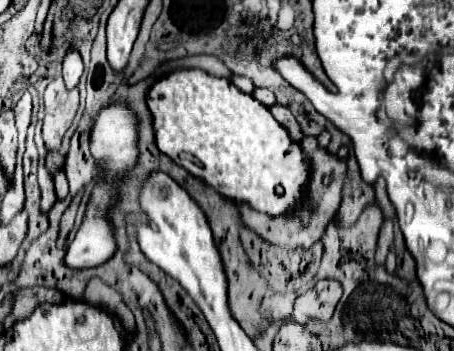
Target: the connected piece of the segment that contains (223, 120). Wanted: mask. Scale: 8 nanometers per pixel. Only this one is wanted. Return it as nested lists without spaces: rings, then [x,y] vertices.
[[[176,70],[172,74],[166,74],[158,80],[158,84],[154,84],[148,92],[148,106],[154,114],[154,130],[156,130],[156,144],[160,148],[160,152],[164,152],[166,156],[170,156],[176,164],[180,164],[182,168],[186,168],[188,172],[192,172],[194,176],[198,176],[200,180],[204,180],[208,186],[216,188],[224,198],[236,202],[236,204],[248,204],[250,208],[258,210],[258,212],[264,212],[268,216],[282,216],[282,214],[288,214],[288,212],[298,212],[302,206],[304,206],[304,188],[308,188],[308,160],[304,160],[304,152],[300,152],[300,144],[294,142],[288,134],[288,130],[274,120],[274,116],[270,114],[270,110],[254,100],[250,94],[244,94],[240,92],[228,78],[216,78],[216,76],[210,76],[202,70]]]

